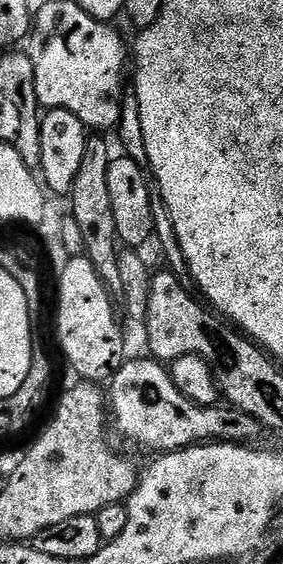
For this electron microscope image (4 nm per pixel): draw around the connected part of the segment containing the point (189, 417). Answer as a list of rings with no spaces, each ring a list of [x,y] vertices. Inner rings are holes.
[[[131,357],[123,362],[108,383],[108,414],[112,419],[113,433],[115,430],[124,441],[134,446],[158,450],[154,452],[183,450],[200,446],[203,442],[254,444],[259,441],[260,427],[252,416],[233,408],[222,410],[221,405],[201,406],[188,400],[188,396],[172,384],[172,376],[163,363],[145,357]]]

